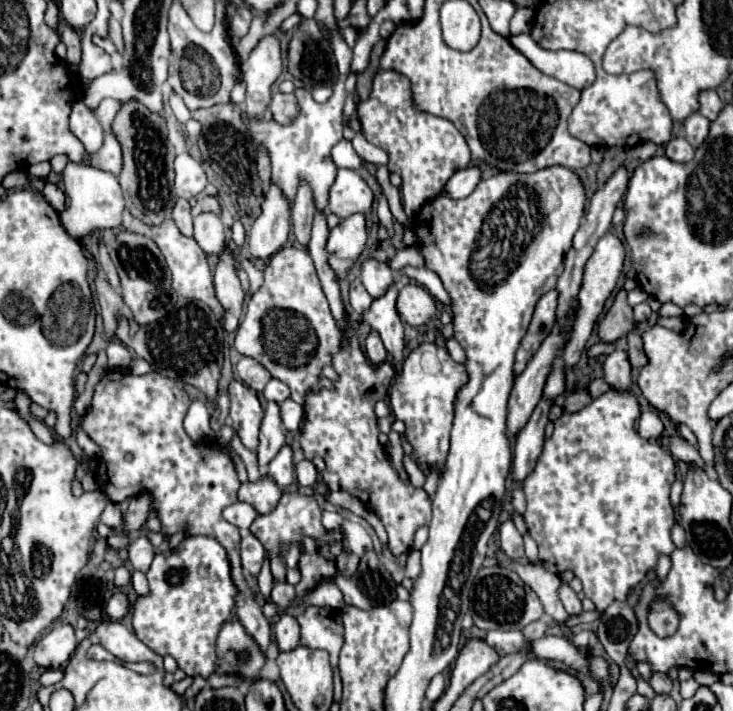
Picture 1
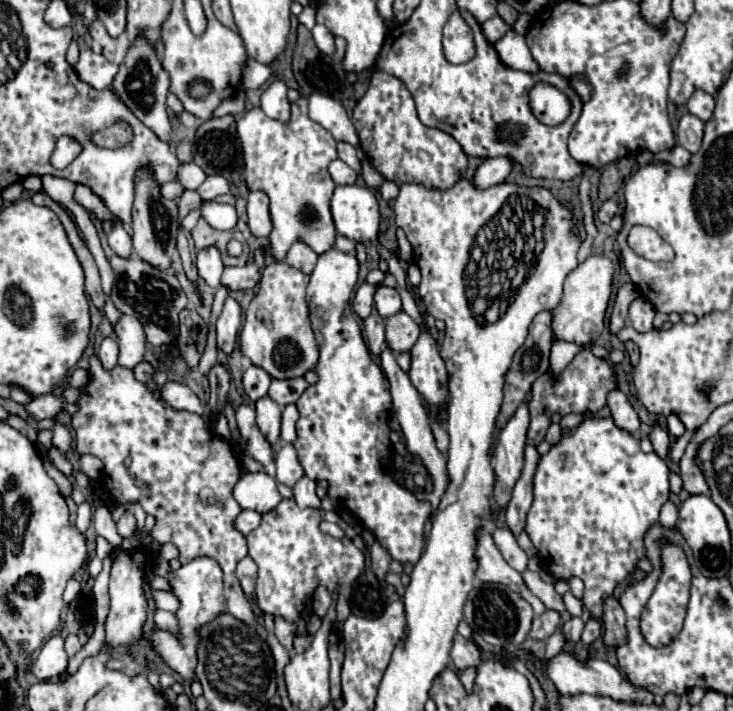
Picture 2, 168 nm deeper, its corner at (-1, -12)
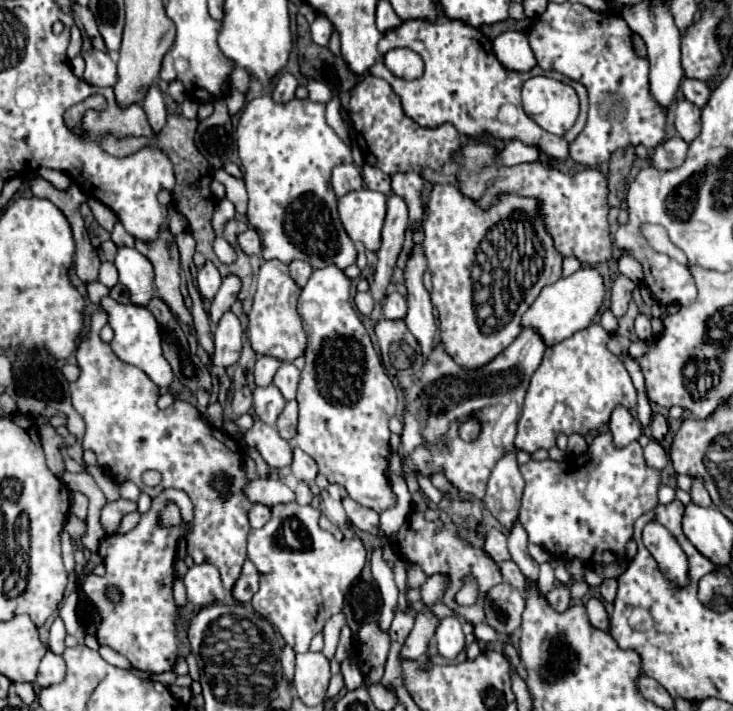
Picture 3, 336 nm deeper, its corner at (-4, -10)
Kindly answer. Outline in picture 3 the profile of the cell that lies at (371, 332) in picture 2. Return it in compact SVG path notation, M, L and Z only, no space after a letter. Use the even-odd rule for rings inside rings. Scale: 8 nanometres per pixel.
M392 194L388 196L388 212L386 212L386 222L382 230L382 246L378 250L378 268L374 274L374 284L370 288L376 300L376 308L370 314L372 322L378 322L382 318L382 298L386 296L386 288L392 278L392 268L396 266L396 258L402 250L406 230L408 230L408 206L404 198Z

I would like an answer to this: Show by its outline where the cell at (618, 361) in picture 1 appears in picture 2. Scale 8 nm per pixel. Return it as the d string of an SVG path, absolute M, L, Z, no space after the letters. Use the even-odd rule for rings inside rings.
M615 388L607 394L607 406L609 406L611 416L619 428L625 428L631 434L639 430L639 416L637 416L635 408L631 406L629 396L623 394L619 388Z

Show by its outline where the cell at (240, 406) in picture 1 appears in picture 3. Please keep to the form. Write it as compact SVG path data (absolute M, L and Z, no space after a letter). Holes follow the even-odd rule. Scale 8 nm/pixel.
M256 420L254 426L242 434L242 438L248 446L256 448L272 468L276 468L276 470L290 468L292 446L290 446L290 442L280 438L280 434L272 426L264 424L262 420Z

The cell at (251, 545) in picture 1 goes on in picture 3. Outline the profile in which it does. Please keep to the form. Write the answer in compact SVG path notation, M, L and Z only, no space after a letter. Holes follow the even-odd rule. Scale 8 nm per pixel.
M246 560L242 566L242 574L232 588L232 596L238 602L248 602L256 592L258 592L258 570L252 566L250 560Z

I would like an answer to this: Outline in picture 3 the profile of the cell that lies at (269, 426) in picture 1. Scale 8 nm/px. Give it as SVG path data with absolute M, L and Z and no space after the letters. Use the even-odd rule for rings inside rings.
M274 384L256 386L254 390L254 410L256 416L266 424L276 424L276 418L284 410L286 400Z

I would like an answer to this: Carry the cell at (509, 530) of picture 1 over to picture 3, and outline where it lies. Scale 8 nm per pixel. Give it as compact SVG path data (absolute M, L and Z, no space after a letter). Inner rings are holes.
M494 528L486 534L484 550L494 562L504 562L504 560L510 558L508 546L506 546L506 534L500 532L500 530L494 530Z

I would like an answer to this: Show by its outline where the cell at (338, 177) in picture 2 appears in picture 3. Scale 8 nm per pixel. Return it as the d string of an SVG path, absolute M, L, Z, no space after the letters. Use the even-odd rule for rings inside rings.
M340 164L332 170L332 190L336 194L336 198L342 198L348 192L360 190L362 188L362 174L360 168L354 164Z

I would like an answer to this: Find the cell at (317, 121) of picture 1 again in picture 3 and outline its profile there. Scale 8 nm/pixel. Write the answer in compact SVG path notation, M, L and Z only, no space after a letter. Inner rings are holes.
M268 94L254 98L246 104L236 136L238 136L238 154L244 168L244 184L248 190L248 212L246 218L258 232L262 240L264 260L280 260L290 264L292 260L308 262L314 270L326 268L330 264L346 270L356 262L356 248L350 236L346 234L338 210L336 196L332 194L330 174L338 164L350 164L350 146L336 136L336 132L326 124L324 118L326 106L312 100L290 100L286 104L274 102Z

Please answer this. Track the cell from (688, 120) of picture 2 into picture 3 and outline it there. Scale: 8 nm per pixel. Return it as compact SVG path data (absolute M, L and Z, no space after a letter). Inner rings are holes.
M678 100L674 110L674 126L678 136L692 142L692 138L700 132L700 108L688 100Z

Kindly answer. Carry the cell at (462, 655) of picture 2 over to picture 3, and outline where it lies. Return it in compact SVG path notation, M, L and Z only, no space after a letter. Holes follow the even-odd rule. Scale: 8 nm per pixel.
M448 616L442 618L438 622L436 634L436 648L444 658L456 658L460 650L464 650L464 632L462 632L462 624L458 622L456 616Z

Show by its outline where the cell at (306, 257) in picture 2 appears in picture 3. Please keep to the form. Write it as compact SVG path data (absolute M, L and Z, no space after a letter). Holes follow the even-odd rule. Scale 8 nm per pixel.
M292 262L292 264L290 264L290 278L292 278L300 288L306 286L310 274L312 274L312 266L308 266L306 262Z

